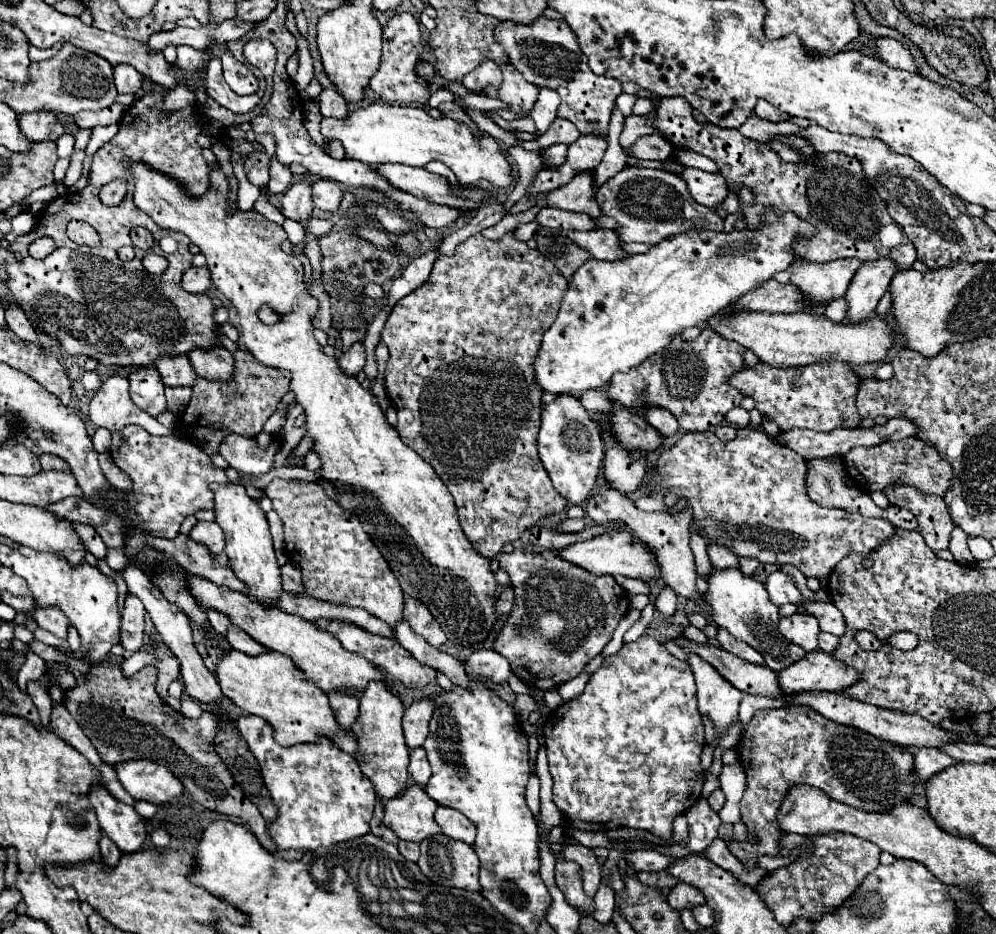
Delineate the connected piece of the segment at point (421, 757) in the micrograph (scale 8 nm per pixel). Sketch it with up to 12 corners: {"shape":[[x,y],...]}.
{"shape":[[423,748],[409,752],[411,778],[425,786],[431,766]]}

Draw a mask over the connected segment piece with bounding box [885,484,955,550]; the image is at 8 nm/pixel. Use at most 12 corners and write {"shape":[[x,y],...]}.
{"shape":[[893,484],[885,496],[915,514],[931,550],[949,546],[955,524],[941,496]]}

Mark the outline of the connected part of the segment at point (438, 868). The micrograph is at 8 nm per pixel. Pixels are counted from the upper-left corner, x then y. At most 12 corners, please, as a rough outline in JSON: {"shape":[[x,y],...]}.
{"shape":[[435,834],[419,870],[435,884],[481,892],[473,846]]}

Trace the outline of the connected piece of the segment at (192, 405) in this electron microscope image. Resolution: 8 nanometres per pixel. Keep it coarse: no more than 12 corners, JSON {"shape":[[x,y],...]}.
{"shape":[[241,344],[229,380],[197,376],[177,432],[207,456],[257,436],[291,376]]}

